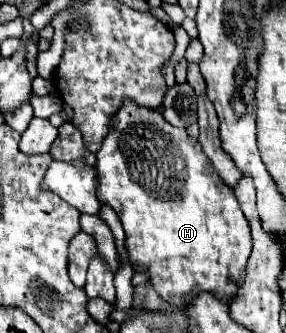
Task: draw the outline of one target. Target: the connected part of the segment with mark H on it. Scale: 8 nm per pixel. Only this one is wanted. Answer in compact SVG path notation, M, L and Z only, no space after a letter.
M126 100L112 118L110 132L96 158L98 198L118 214L126 232L124 248L128 258L136 270L148 272L150 284L160 298L176 308L186 308L194 300L192 294L210 292L230 304L244 282L252 238L234 190L214 172L200 144L192 142L184 128L168 124L156 110L140 108Z

